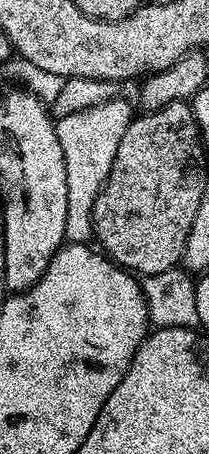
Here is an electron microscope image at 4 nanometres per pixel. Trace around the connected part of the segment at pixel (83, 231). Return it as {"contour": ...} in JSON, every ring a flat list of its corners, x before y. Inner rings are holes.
{"contour":[[124,98,108,100,103,106,91,106,91,110,79,110,79,114,56,117,59,145,62,146,63,160,67,174,67,220,65,240,71,244,89,244,93,235,93,207,99,198,101,187,111,174,115,162,115,150,127,134,127,126,133,120,135,108]]}

